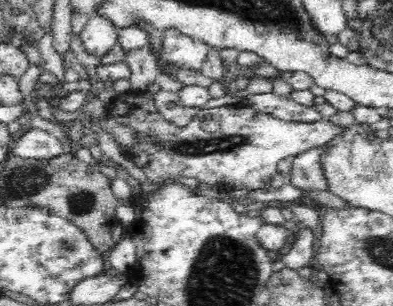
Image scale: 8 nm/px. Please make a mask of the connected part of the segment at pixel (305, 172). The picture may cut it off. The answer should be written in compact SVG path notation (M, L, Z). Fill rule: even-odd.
M336 140L329 144L324 144L320 148L312 148L308 152L299 154L292 160L292 168L290 168L290 184L294 188L298 188L302 194L304 192L322 192L326 190L328 183L322 177L322 169L320 169L320 155L331 147Z

